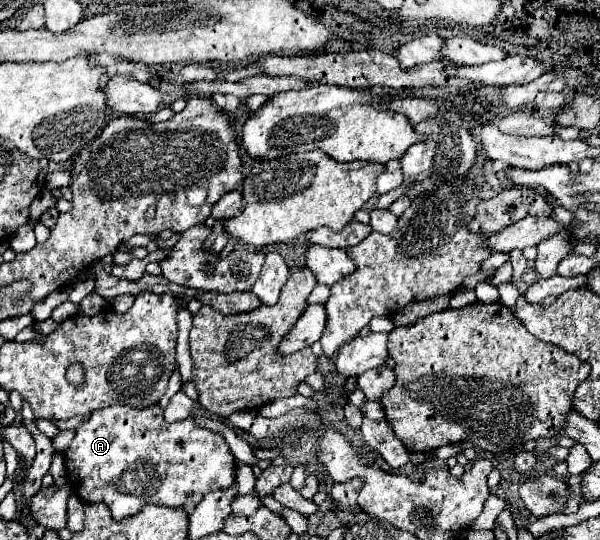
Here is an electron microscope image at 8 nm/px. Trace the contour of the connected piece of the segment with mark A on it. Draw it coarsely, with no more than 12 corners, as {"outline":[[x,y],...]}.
{"outline":[[111,406],[77,426],[67,484],[113,520],[235,480],[223,434]]}

